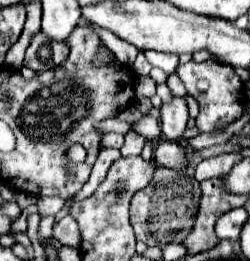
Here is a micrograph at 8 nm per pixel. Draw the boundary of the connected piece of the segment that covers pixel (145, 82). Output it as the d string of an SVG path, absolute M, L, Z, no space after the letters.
M140 76L140 78L136 80L134 90L136 90L136 96L152 98L152 96L156 94L156 84L154 84L154 80L152 80L150 76Z

